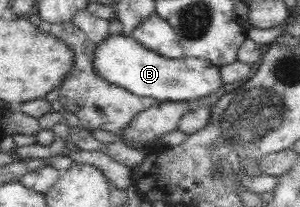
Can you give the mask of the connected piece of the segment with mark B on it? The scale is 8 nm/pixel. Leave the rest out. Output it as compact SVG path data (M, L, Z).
M123 32L108 34L95 45L93 67L107 82L120 86L131 94L155 98L157 102L195 101L224 86L220 68L213 62L188 56L166 58Z

